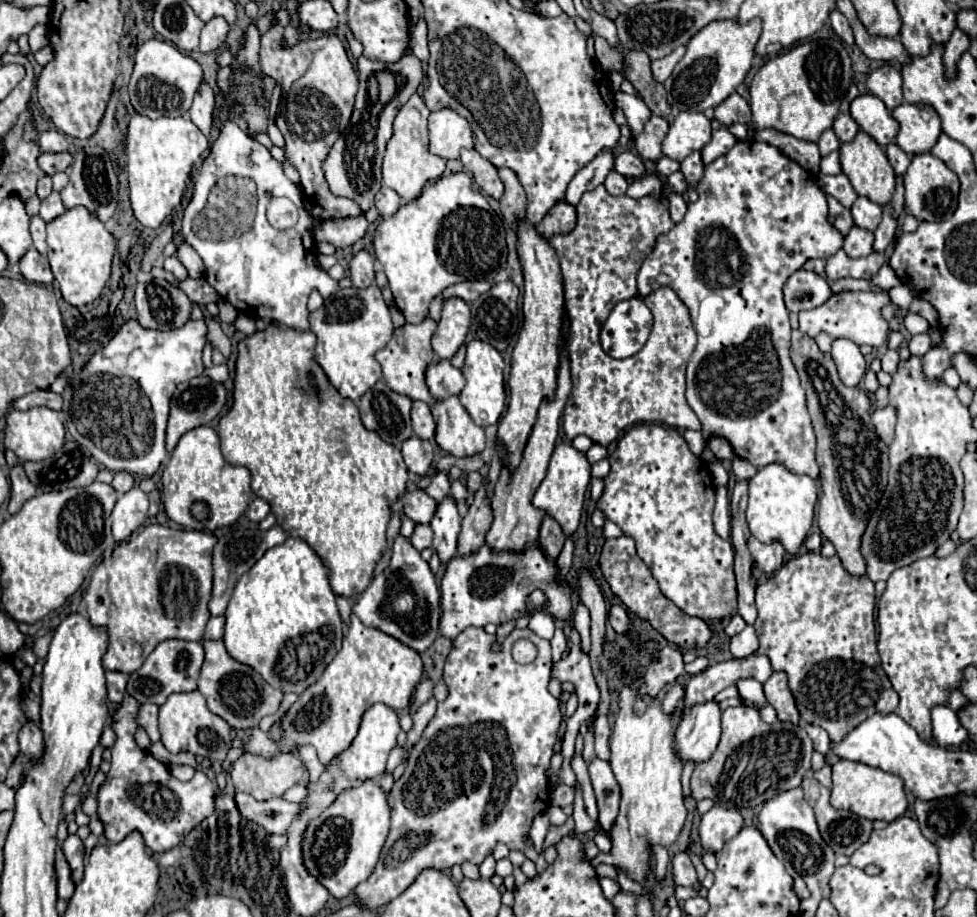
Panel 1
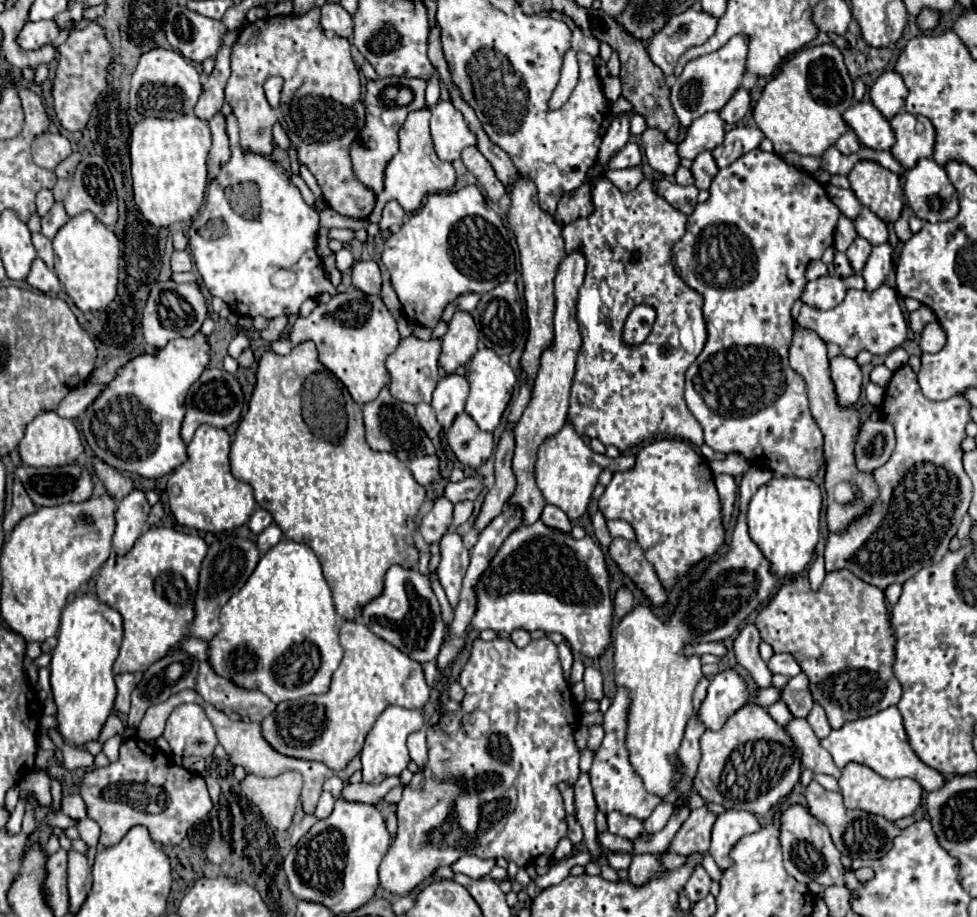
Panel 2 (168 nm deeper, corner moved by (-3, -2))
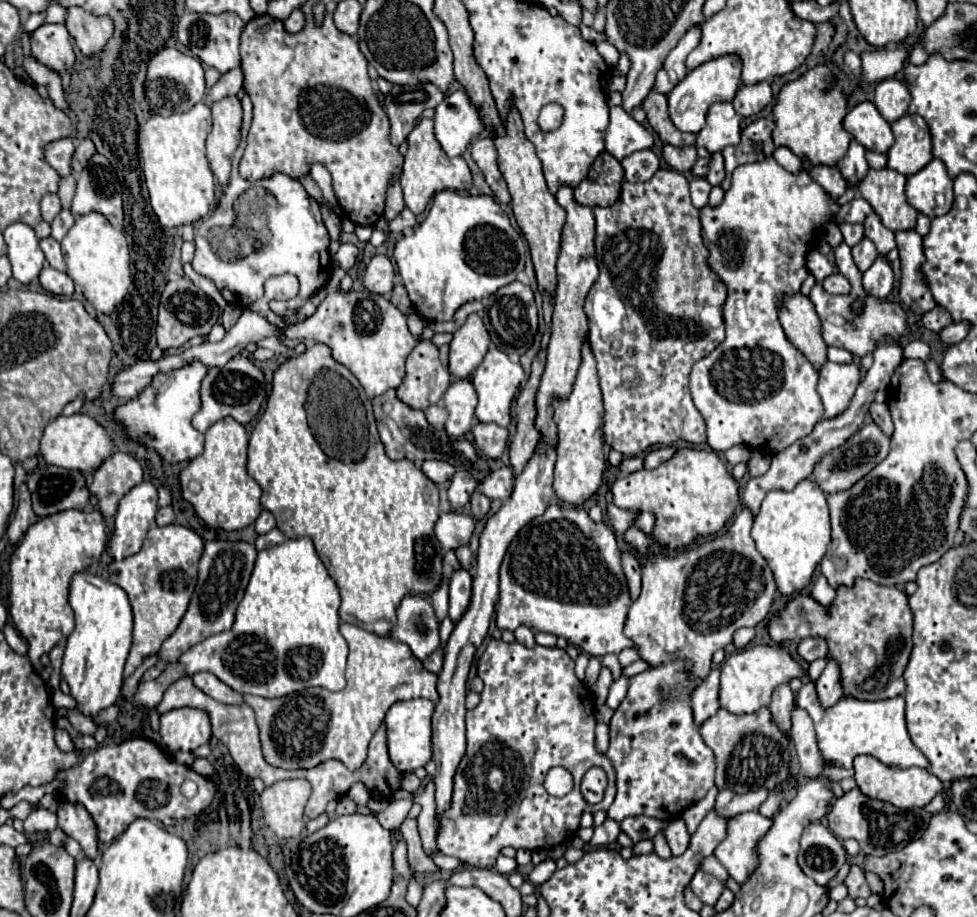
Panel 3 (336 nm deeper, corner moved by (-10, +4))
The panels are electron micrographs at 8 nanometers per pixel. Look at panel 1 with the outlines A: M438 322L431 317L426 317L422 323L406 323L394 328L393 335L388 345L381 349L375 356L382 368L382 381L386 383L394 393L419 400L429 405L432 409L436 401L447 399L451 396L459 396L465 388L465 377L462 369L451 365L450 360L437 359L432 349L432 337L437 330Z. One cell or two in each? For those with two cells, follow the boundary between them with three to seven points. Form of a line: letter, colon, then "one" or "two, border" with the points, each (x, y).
A: two, border (437, 360), (432, 361), (425, 369), (425, 384), (428, 392), (436, 400)

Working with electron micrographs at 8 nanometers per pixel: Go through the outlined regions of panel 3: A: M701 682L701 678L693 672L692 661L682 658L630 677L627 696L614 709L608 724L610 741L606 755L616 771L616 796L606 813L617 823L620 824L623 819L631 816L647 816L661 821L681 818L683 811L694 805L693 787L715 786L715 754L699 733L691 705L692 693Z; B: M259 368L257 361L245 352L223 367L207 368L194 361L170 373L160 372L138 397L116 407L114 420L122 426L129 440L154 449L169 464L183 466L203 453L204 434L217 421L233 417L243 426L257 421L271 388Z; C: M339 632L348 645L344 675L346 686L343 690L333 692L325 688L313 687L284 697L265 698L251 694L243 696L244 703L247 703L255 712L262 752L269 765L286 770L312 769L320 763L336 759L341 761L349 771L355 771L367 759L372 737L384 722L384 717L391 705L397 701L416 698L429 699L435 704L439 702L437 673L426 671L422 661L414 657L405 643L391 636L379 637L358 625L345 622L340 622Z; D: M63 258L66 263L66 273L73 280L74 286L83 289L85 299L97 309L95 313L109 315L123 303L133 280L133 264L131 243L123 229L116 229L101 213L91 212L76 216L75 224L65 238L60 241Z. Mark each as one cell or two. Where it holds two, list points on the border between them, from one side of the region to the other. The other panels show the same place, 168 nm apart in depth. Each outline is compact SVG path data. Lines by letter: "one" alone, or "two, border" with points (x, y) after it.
A: one
B: two, border (208, 368), (199, 387), (200, 409), (191, 418), (191, 425), (203, 434)
C: one
D: one

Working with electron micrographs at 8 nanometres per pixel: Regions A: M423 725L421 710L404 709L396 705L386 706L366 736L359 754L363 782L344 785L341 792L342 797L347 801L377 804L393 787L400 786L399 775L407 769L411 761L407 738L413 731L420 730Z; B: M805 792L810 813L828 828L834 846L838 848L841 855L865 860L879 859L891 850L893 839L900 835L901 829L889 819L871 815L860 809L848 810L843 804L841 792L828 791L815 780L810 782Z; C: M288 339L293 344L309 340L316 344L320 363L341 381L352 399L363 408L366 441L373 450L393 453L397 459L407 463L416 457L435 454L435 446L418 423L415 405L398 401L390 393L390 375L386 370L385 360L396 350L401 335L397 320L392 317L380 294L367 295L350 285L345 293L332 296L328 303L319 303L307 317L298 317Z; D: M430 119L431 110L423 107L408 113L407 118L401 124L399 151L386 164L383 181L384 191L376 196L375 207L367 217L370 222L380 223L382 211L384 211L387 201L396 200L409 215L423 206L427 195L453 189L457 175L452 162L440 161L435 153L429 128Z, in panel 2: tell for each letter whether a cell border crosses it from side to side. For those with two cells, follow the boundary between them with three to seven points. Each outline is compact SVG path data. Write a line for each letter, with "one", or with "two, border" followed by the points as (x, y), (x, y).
A: two, border (398, 776), (387, 776), (375, 784), (362, 782)
B: one
C: two, border (388, 386), (384, 386), (372, 400), (366, 402), (362, 407)
D: one

